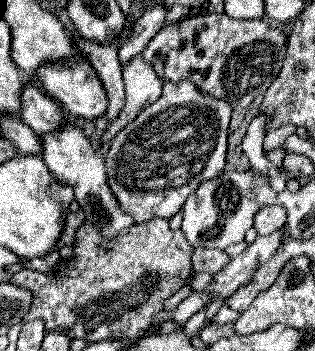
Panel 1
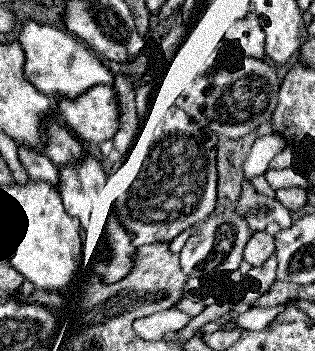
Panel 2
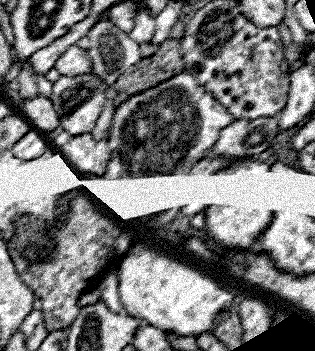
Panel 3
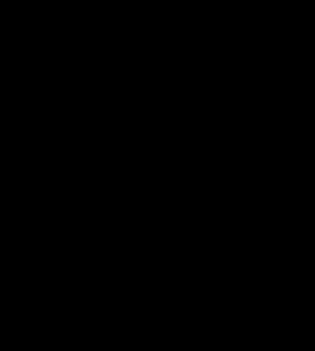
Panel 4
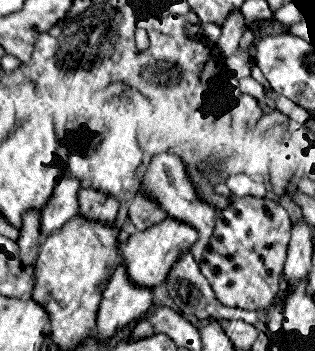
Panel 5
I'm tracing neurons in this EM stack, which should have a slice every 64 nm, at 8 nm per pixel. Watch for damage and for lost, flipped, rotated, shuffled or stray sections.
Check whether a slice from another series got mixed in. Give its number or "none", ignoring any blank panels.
none

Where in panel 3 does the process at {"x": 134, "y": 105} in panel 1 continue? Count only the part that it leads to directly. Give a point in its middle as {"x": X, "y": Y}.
{"x": 251, "y": 136}

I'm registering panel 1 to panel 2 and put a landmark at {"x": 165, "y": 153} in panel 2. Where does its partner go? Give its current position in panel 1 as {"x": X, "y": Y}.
{"x": 169, "y": 125}

